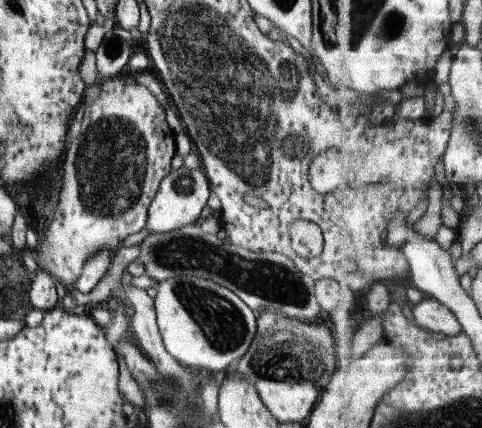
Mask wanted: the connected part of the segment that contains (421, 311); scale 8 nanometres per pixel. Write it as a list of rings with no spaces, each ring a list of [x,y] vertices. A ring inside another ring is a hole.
[[[430,297],[414,308],[415,319],[420,325],[429,327],[434,331],[448,333],[450,335],[463,334],[464,327],[455,311],[450,309],[446,303]]]

